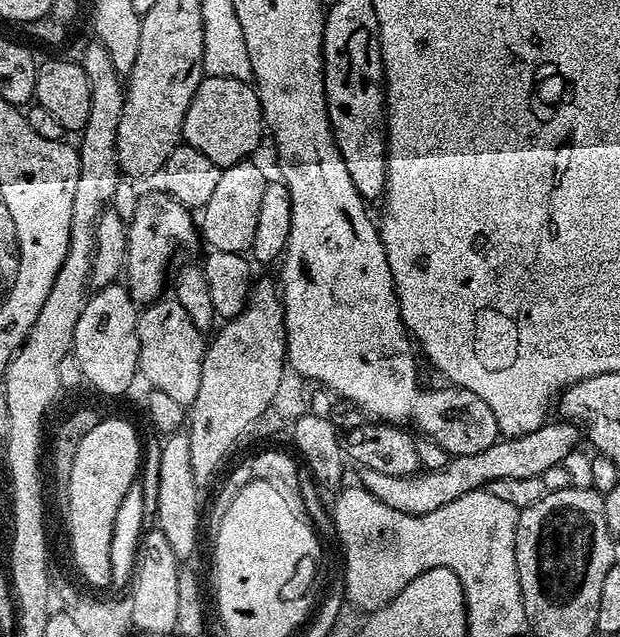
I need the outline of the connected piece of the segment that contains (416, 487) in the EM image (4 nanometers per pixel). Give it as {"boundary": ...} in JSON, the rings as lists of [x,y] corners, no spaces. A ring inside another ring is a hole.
{"boundary":[[[552,419],[529,433],[508,435],[503,439],[485,444],[484,448],[474,451],[474,455],[455,455],[449,459],[446,467],[441,469],[421,471],[415,477],[399,477],[398,475],[382,475],[382,471],[361,468],[358,481],[359,484],[370,491],[370,495],[374,495],[374,499],[386,503],[386,507],[391,512],[409,513],[415,517],[421,517],[430,511],[438,511],[442,507],[446,507],[446,503],[454,503],[454,499],[462,499],[462,495],[472,493],[476,489],[484,489],[494,479],[534,479],[535,477],[548,475],[548,472],[555,465],[562,464],[575,451],[580,437],[582,441],[582,429],[579,424],[568,419]]]}

